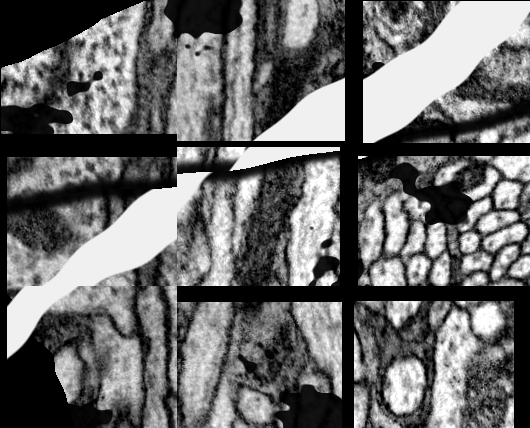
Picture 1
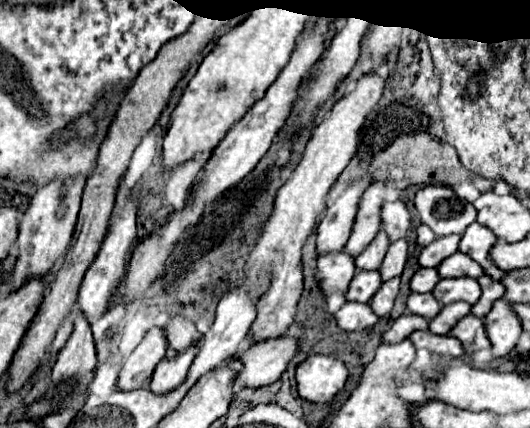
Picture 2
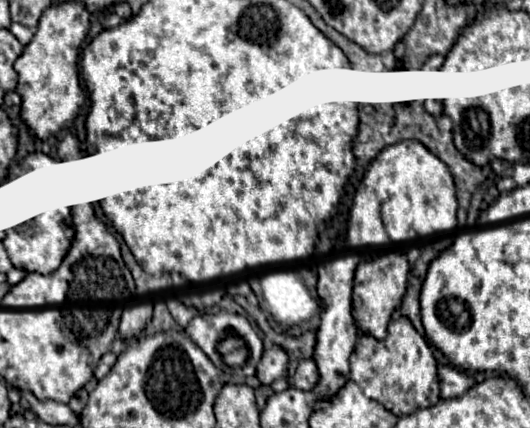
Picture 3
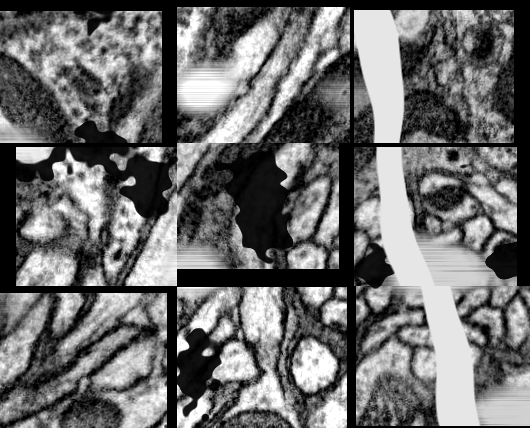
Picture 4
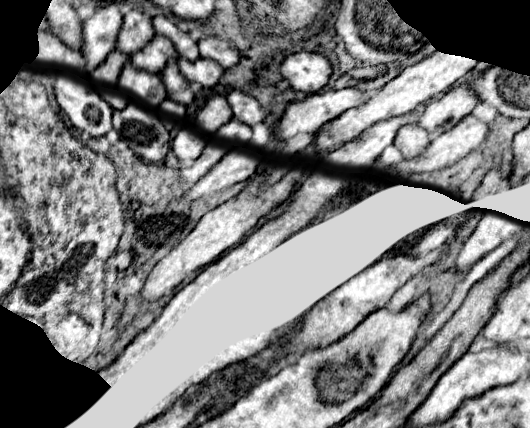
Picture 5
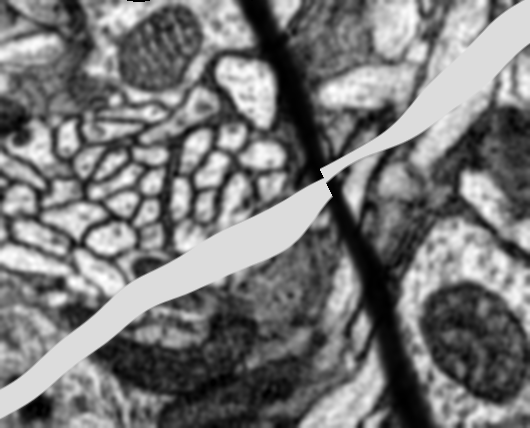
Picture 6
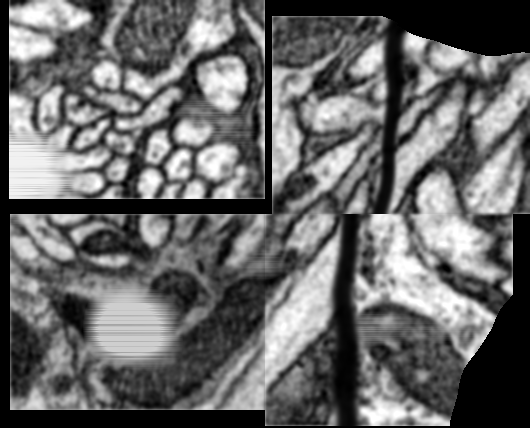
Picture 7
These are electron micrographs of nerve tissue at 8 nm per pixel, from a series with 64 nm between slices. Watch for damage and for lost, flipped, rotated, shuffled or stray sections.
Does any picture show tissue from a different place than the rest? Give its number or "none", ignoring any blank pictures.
3

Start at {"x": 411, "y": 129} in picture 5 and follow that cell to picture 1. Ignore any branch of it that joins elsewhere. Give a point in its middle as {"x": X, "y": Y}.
{"x": 256, "y": 406}

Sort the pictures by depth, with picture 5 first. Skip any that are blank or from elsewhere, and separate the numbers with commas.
5, 2, 1, 4, 7, 6

